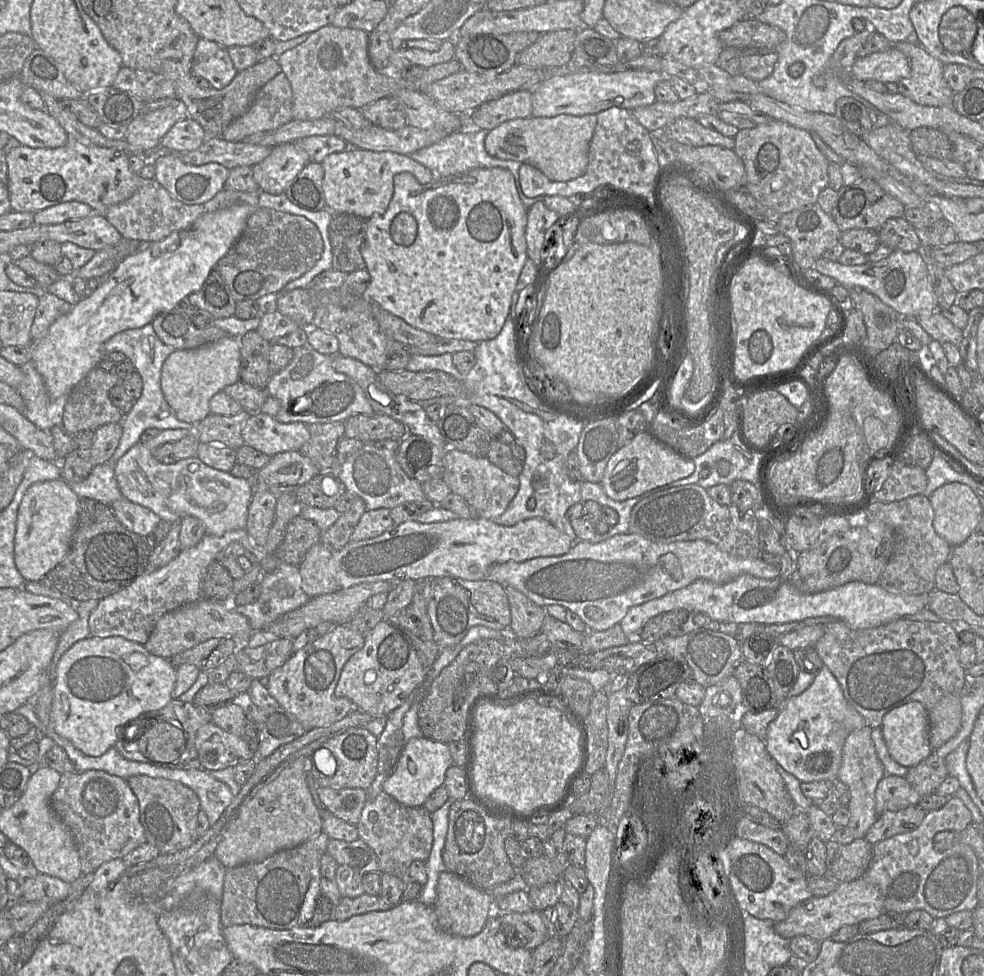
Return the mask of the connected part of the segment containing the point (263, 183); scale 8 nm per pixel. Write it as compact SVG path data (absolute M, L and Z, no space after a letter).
M296 143L282 144L252 167L253 177L260 192L282 194L309 162L308 154Z

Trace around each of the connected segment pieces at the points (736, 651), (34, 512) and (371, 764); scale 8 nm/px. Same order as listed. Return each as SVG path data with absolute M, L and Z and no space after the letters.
M697 628L682 636L670 634L654 643L658 656L671 655L684 658L690 667L693 680L704 688L715 685L733 674L737 664L742 661L741 643L731 633Z
M63 479L37 482L23 496L16 522L14 559L26 582L39 582L70 550L80 499L70 486Z
M364 727L350 728L326 741L309 755L312 781L316 787L367 790L377 773L377 737Z

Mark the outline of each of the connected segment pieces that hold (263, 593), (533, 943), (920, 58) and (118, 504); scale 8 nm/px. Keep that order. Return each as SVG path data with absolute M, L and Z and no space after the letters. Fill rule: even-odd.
M256 548L256 563L260 565L260 595L250 604L235 606L233 610L244 615L250 622L253 630L266 630L270 624L282 615L305 605L309 597L301 588L301 576L297 566L289 565L281 561L275 554L267 554L266 548ZM267 605L269 612L263 612L263 606Z
M532 910L525 913L503 912L501 925L512 926L522 936L523 948L533 951L548 938L542 912Z
M908 41L894 44L908 59L911 76L901 79L898 92L914 102L929 106L952 106L954 91L944 77L944 64L922 45Z
M126 498L113 502L110 507L123 526L140 535L150 535L161 521L161 518L149 508Z

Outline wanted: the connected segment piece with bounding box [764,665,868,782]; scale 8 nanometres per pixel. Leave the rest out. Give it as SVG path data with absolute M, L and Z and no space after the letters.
M824 665L804 692L795 697L787 696L777 717L768 725L764 741L771 758L800 782L833 781L837 778L841 766L846 738L866 726L866 720L846 701L839 682Z

